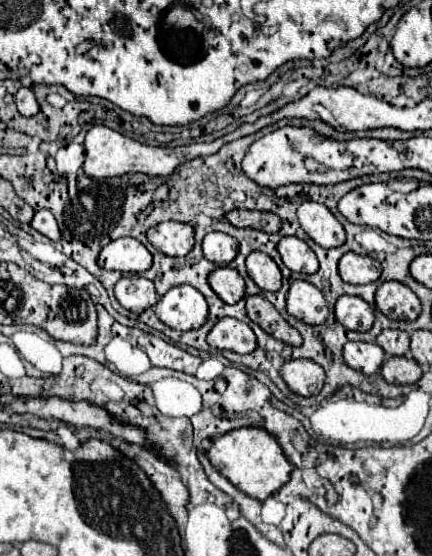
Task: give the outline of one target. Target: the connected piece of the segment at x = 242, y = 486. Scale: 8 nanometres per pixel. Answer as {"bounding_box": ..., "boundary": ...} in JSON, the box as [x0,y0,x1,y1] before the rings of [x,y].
{"bounding_box":[207,428,291,502],"boundary":[[[239,428],[215,438],[207,458],[213,468],[219,470],[219,474],[223,474],[237,490],[261,502],[277,492],[291,474],[291,464],[287,458],[283,458],[283,450],[279,450],[275,438],[271,438],[271,434],[267,434],[263,428]]]}

